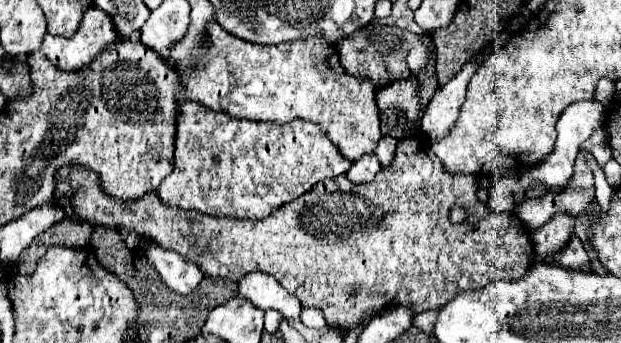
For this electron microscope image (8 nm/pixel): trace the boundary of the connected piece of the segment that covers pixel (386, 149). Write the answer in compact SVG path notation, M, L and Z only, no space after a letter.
M390 135L382 137L382 141L378 143L378 147L376 147L376 151L374 151L374 153L376 153L378 161L382 163L382 167L388 167L388 165L392 163L396 145L398 145L398 139L394 139L394 137L390 137Z

